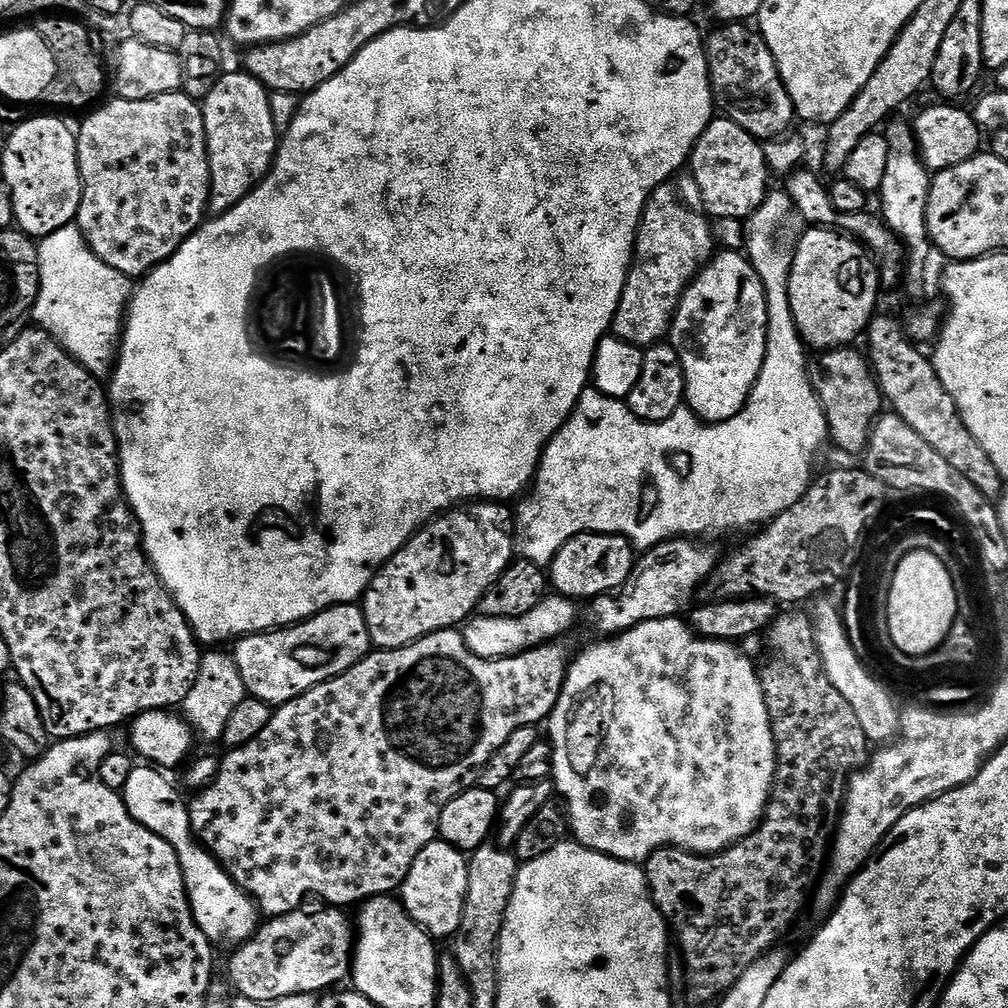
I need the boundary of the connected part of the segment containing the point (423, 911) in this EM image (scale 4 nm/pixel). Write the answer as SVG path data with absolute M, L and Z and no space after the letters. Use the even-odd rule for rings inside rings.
M437 838L430 842L430 846L426 846L426 850L422 850L422 854L418 854L418 858L414 858L414 866L410 866L410 874L406 874L406 882L400 888L398 899L408 917L418 927L437 941L447 941L455 937L462 922L462 910L466 906L466 890L469 886L468 856L445 840Z

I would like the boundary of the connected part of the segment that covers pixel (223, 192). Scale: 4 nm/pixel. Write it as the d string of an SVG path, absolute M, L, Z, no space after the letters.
M247 70L239 71L225 71L202 101L212 183L208 212L213 217L238 206L267 176L278 147L278 129L270 110L272 97L268 89Z

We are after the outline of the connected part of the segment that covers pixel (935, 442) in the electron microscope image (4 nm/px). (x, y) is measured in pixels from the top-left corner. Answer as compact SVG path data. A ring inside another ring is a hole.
M883 314L877 315L868 326L866 341L868 340L868 356L872 359L870 371L880 385L880 394L890 403L891 411L906 422L926 442L929 450L942 454L958 474L970 478L978 490L989 498L999 497L1002 491L1002 481L994 462L990 462L990 454L982 450L982 446L970 434L970 430L962 422L958 406L954 398L942 386L936 373L936 365L919 352L917 345L909 340L901 321L891 320Z

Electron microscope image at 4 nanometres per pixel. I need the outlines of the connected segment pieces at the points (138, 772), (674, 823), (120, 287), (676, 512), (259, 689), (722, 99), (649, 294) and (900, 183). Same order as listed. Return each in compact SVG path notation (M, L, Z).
M155 766L133 767L122 793L126 810L130 818L134 818L134 822L146 826L146 830L158 834L158 838L170 842L170 846L176 848L194 922L200 927L202 934L206 934L208 941L214 946L245 944L256 933L262 920L256 901L251 900L234 883L230 874L226 874L222 865L197 840L190 826L189 801L186 796L184 800L185 793L179 787L176 789L164 776L167 775Z
M675 616L642 622L620 636L597 641L597 644L582 649L577 656L575 653L569 663L558 702L546 721L546 736L552 746L551 781L568 813L570 832L575 843L610 858L643 862L659 848L680 848L683 852L710 856L744 840L759 827L764 809L768 807L768 798L772 795L772 783L776 781L776 743L757 665L752 665L736 649L739 647L735 643L698 636L687 619Z
M75 223L43 237L37 248L39 290L30 313L33 323L51 334L92 376L107 377L123 335L123 320L134 291L133 281L90 251L83 232Z
M769 191L767 198L758 206L758 210L748 217L744 228L744 248L749 260L752 261L754 270L762 278L762 286L766 294L766 310L768 311L768 329L766 330L766 358L762 362L762 370L756 379L756 385L752 387L752 393L748 396L746 406L734 418L730 418L721 424L705 423L691 408L681 406L666 422L648 424L645 420L639 420L629 409L623 399L604 396L596 387L589 386L578 398L574 410L568 416L568 421L554 434L554 438L544 448L540 464L536 467L536 479L530 485L530 491L515 505L514 508L514 552L521 560L529 560L537 564L539 568L547 569L552 559L574 538L583 532L597 532L598 534L610 534L611 536L624 536L633 549L647 550L658 546L667 540L678 540L681 538L708 538L704 536L720 536L723 532L740 532L743 528L755 529L763 526L769 520L775 520L790 506L794 506L808 493L808 486L814 479L812 467L816 464L816 455L820 452L824 440L829 439L828 423L824 417L824 411L816 392L810 386L808 377L809 353L798 326L794 322L794 314L790 310L790 270L796 253L796 243L802 235L802 221L797 212L794 202L788 197L787 191Z
M359 603L339 604L286 628L252 632L235 641L230 655L238 666L247 695L273 706L289 704L314 686L340 676L373 651L370 630Z
M732 22L708 34L705 39L707 50L708 75L711 78L713 103L727 119L738 123L738 126L750 133L752 137L761 142L781 139L796 120L793 100L781 80L781 74L770 48L766 46L764 37L755 29L748 29L747 25Z
M666 183L655 188L648 199L640 231L636 233L635 263L628 272L628 285L624 287L612 320L611 331L615 337L641 349L661 343L669 335L680 299L712 259L717 247L708 225L709 217L699 211L688 212L687 206L672 193L672 187L671 183Z
M900 118L889 119L882 132L888 143L888 157L886 174L882 178L882 186L878 193L881 208L879 211L884 223L906 249L907 283L916 284L924 276L924 259L934 252L932 239L928 236L928 199L932 189L932 176L920 161L916 135L912 133L911 123L907 119L896 119Z

